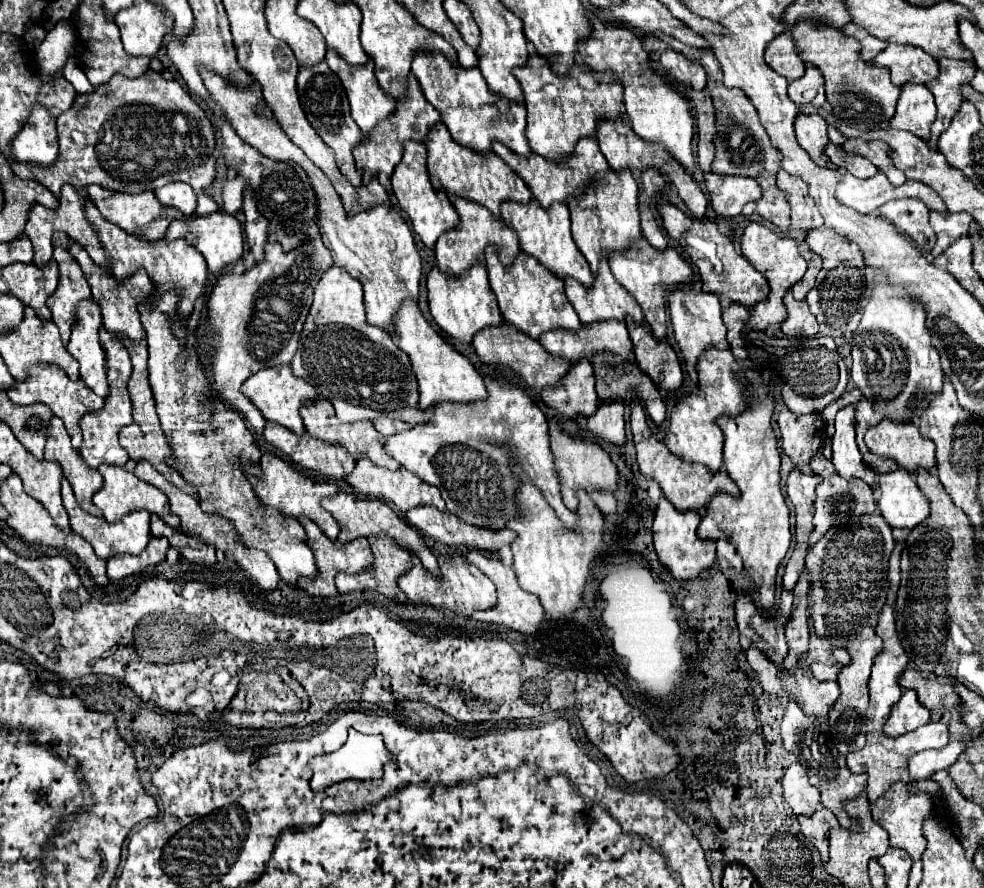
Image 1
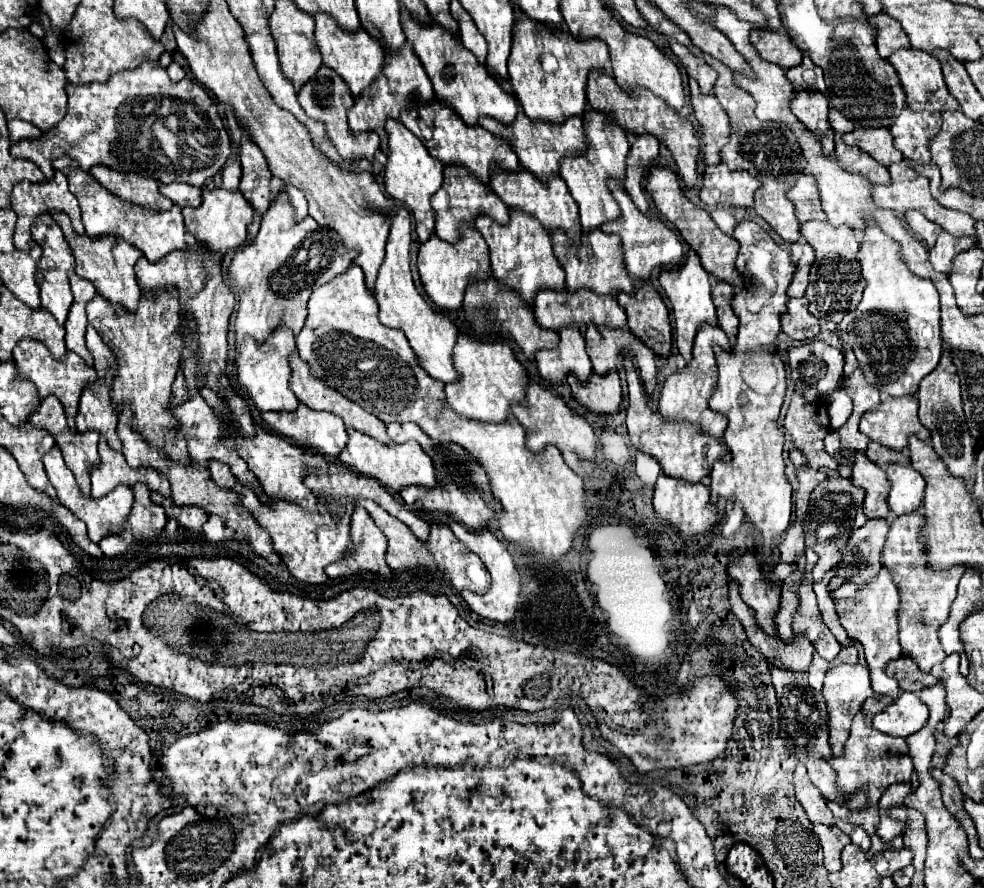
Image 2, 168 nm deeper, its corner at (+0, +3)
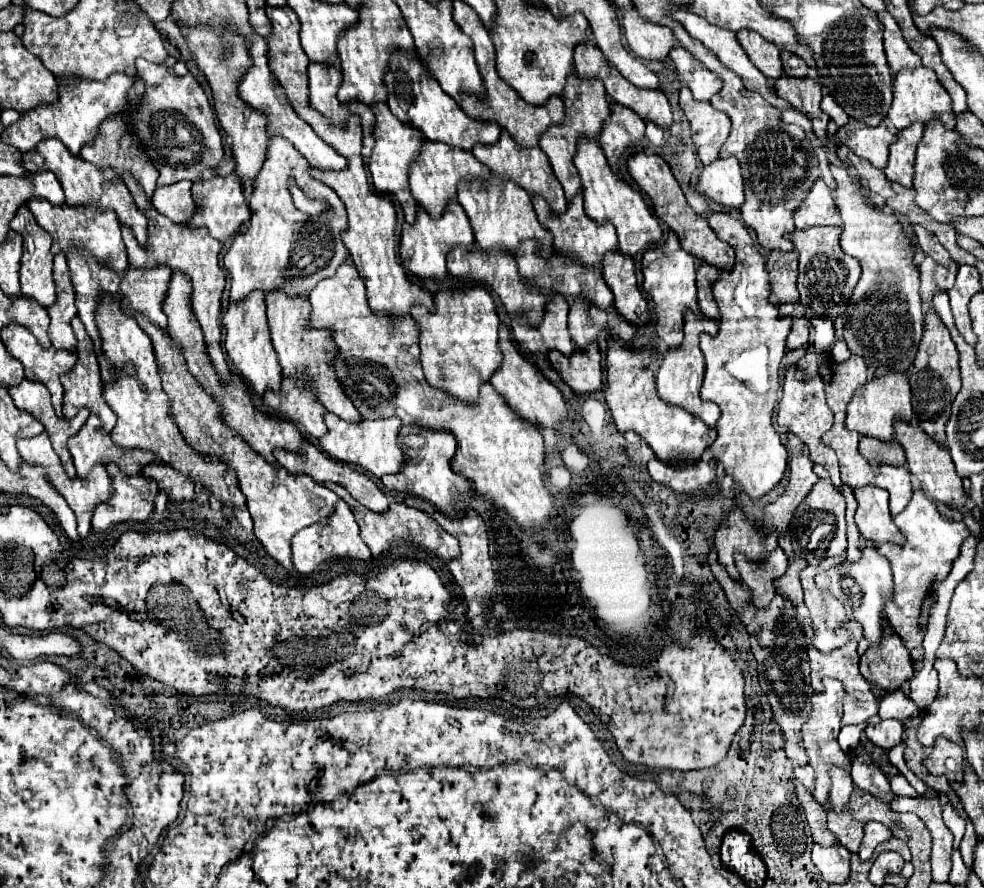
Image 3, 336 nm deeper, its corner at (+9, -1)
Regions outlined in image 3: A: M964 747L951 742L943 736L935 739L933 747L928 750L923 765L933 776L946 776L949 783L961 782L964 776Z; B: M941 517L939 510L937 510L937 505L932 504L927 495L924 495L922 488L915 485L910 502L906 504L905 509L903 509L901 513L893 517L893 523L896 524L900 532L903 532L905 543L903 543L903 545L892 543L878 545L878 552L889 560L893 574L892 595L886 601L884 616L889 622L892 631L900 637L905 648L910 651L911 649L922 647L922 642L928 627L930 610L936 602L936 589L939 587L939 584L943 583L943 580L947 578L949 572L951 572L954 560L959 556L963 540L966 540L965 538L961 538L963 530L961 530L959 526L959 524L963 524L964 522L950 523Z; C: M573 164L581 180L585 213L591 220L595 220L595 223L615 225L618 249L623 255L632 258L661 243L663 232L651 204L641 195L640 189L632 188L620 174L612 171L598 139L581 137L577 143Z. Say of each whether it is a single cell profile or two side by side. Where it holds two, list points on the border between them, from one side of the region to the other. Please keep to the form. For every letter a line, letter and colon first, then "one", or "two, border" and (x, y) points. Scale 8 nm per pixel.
A: one
B: one
C: one

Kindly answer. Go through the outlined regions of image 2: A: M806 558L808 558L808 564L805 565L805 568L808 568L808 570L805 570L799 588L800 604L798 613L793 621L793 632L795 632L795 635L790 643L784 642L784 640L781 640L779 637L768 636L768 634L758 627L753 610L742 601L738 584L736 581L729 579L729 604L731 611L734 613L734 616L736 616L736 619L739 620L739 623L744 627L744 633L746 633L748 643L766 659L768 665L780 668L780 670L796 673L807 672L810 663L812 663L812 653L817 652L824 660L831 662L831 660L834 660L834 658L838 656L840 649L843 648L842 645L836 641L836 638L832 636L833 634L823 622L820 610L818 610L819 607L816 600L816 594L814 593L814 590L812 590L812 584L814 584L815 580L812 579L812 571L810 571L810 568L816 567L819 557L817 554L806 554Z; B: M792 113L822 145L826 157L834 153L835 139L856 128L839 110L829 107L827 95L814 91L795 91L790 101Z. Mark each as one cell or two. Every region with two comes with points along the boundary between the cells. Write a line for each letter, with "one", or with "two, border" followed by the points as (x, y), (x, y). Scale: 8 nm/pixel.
A: two, border (795, 635), (803, 635), (813, 645), (815, 651)
B: two, border (830, 108), (828, 110), (829, 125), (836, 137)

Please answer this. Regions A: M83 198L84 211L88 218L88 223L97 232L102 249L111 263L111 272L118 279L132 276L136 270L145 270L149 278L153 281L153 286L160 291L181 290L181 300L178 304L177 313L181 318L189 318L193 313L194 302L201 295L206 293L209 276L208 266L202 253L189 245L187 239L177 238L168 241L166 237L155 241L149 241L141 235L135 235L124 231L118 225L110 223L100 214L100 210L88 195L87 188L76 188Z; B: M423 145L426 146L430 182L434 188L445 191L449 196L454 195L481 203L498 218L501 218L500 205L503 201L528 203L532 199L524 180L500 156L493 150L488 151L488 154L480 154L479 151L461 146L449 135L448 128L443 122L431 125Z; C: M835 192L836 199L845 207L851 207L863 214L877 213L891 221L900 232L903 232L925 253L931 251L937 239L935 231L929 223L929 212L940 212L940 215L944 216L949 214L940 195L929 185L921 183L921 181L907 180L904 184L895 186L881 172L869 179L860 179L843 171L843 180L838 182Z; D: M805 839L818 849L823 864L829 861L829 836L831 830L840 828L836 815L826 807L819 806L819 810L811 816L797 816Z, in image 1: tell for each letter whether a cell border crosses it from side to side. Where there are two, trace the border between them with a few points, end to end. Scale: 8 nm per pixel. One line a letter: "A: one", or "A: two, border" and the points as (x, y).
A: one
B: one
C: two, border (929, 211), (919, 199), (904, 197), (889, 200), (876, 212)
D: one

